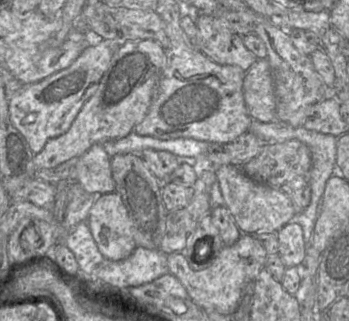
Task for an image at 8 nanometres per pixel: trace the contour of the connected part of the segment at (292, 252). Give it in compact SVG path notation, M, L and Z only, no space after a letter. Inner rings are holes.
M291 221L276 232L279 242L278 255L287 267L297 267L306 256L306 242L300 224Z

